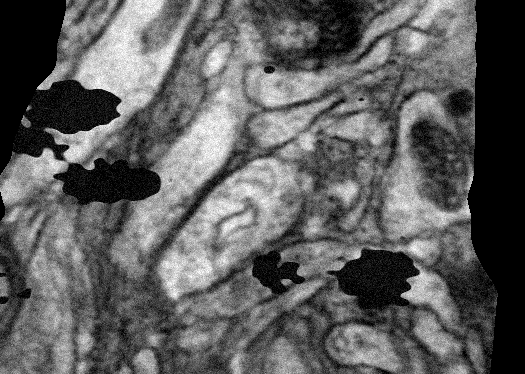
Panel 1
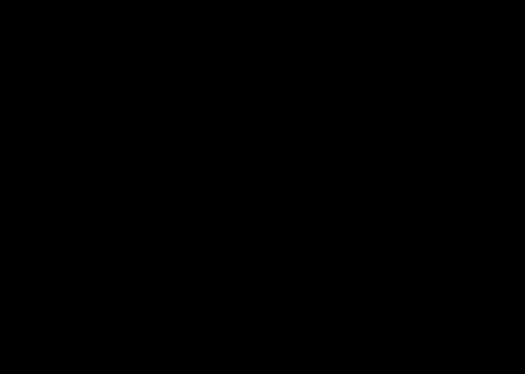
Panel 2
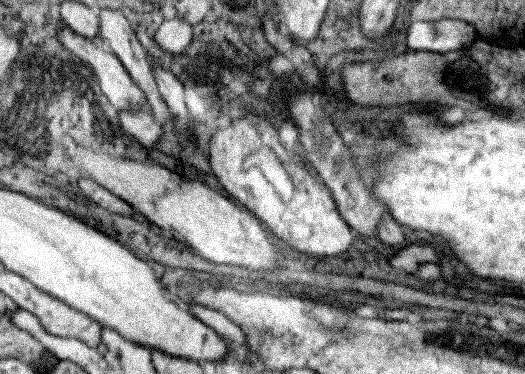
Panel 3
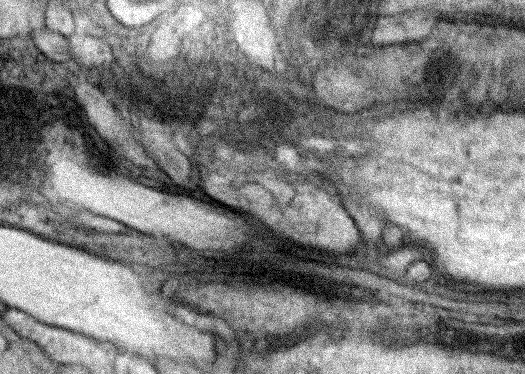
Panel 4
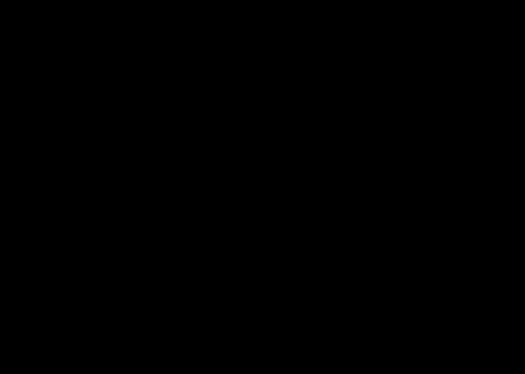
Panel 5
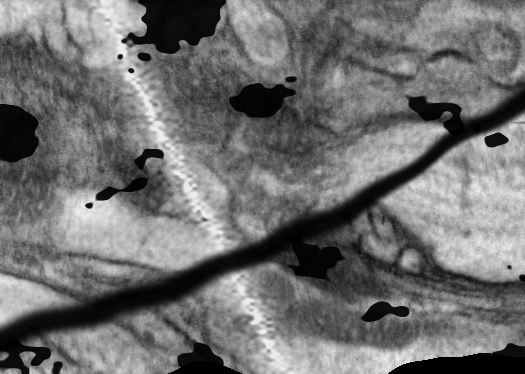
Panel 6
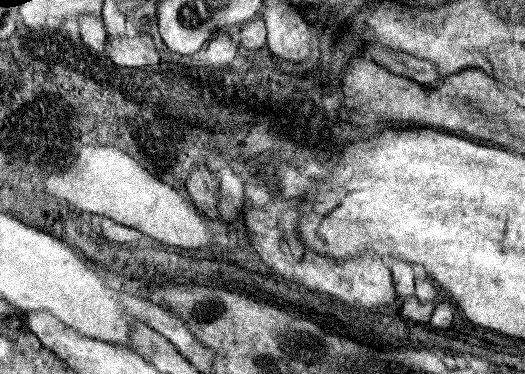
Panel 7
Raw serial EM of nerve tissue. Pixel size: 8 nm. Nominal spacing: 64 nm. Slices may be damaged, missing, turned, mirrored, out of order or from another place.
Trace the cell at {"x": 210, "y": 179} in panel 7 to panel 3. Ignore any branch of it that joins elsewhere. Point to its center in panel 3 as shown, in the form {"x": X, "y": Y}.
{"x": 115, "y": 80}

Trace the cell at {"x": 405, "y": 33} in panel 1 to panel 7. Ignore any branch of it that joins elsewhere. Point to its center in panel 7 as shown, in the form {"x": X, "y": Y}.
{"x": 115, "y": 21}

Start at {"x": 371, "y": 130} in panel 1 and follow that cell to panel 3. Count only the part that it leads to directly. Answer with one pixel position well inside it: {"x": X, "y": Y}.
{"x": 194, "y": 7}

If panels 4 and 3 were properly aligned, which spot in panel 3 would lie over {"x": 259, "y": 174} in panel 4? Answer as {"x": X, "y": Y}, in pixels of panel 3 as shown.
{"x": 265, "y": 161}

